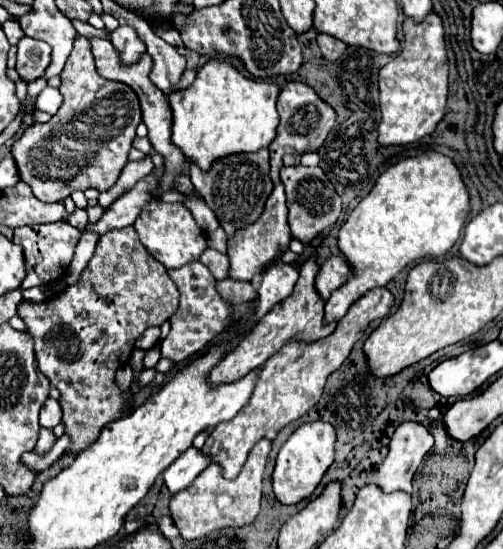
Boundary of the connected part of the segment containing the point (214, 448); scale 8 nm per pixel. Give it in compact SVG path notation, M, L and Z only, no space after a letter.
M385 287L373 289L349 307L347 315L337 323L337 329L333 331L331 337L325 337L323 341L311 345L299 345L291 341L275 355L271 355L271 359L267 359L261 365L263 369L259 371L249 403L235 415L235 419L223 421L215 427L205 447L201 449L203 455L207 455L211 463L217 463L221 467L221 475L225 479L235 479L257 441L273 439L285 425L303 417L321 399L327 377L343 365L353 345L365 333L367 325L373 319L385 317L391 305L393 305L393 295Z

